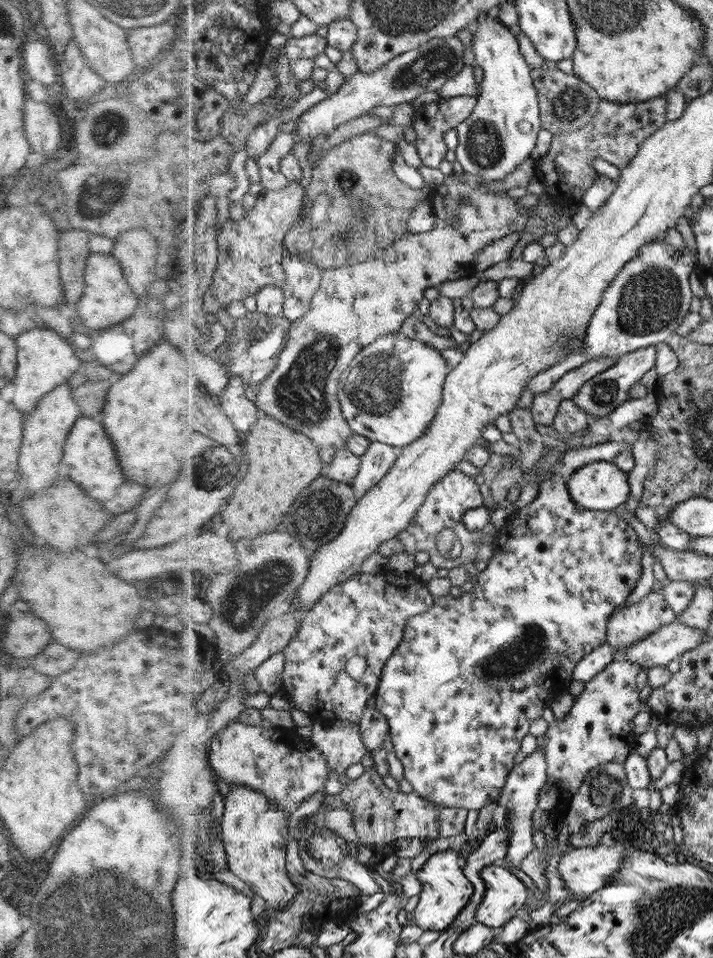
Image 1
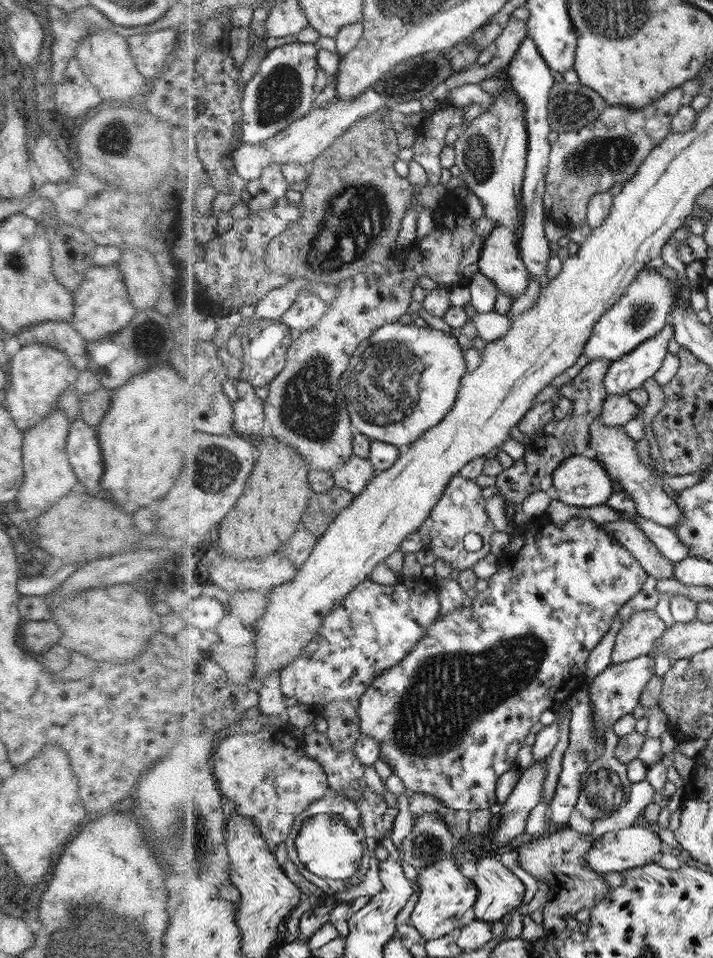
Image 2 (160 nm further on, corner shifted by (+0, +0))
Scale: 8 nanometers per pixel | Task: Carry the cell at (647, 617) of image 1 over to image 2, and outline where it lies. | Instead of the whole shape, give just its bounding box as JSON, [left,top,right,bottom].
[611,609,665,664]

